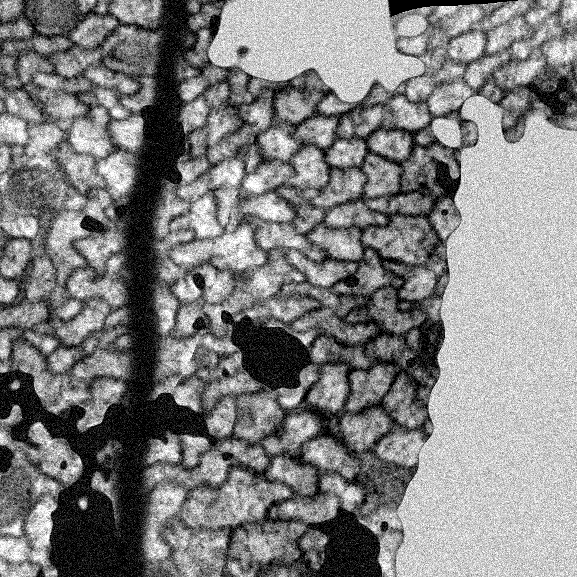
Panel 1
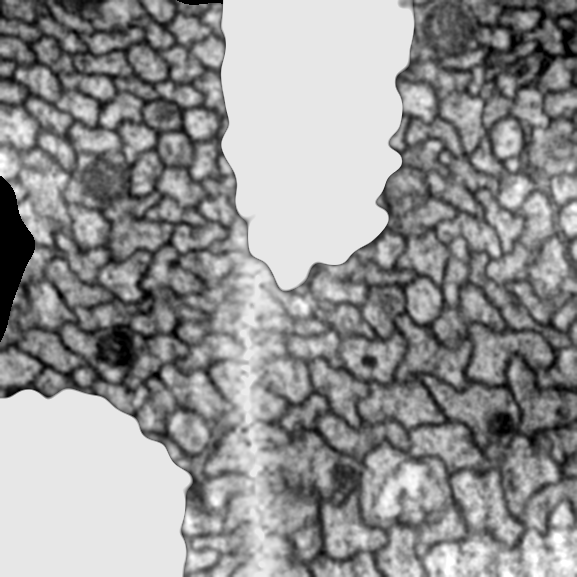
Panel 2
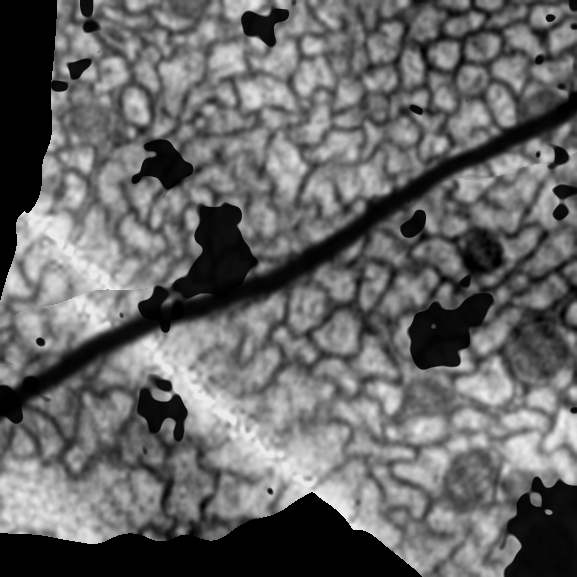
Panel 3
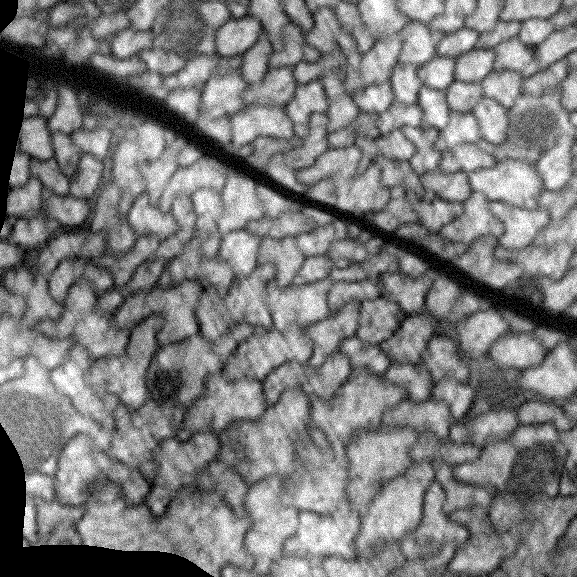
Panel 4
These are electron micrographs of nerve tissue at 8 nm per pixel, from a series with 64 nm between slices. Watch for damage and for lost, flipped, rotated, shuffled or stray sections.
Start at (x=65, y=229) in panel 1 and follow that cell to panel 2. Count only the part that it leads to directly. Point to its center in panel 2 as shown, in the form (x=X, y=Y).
(x=538, y=210)

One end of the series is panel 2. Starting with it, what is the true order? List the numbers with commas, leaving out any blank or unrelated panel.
2, 3, 4, 1

